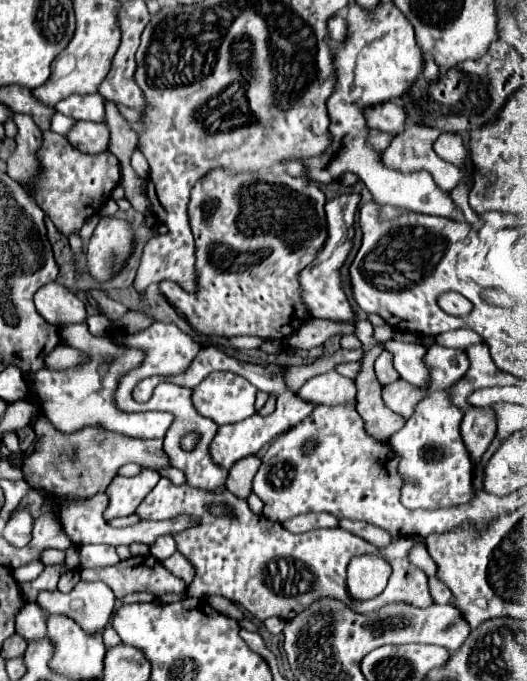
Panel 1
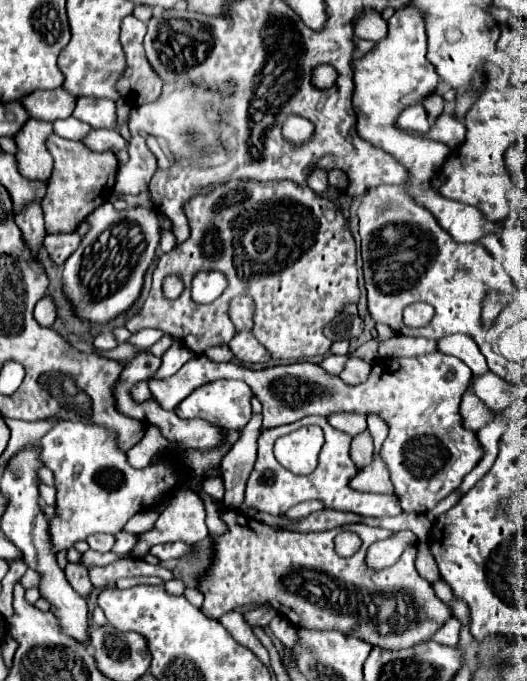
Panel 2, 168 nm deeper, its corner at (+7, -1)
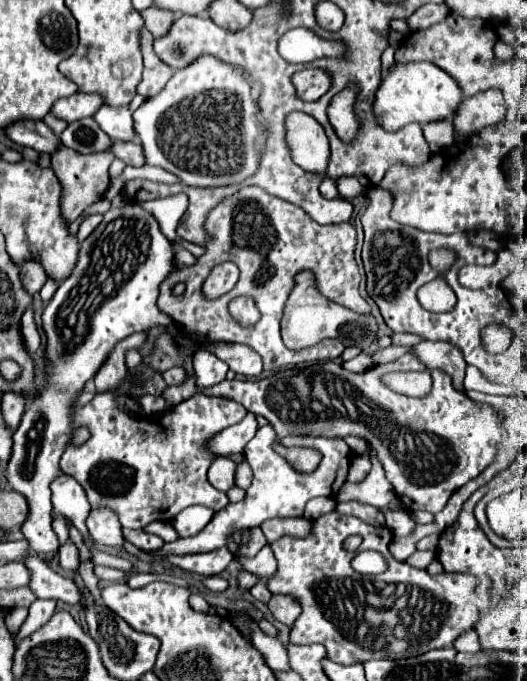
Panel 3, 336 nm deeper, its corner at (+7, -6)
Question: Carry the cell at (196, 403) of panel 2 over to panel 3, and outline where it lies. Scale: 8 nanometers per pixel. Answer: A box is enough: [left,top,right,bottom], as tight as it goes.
[59,393,245,529]

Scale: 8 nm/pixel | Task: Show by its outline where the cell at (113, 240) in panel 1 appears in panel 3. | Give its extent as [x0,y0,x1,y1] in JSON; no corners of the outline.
[3,203,173,563]

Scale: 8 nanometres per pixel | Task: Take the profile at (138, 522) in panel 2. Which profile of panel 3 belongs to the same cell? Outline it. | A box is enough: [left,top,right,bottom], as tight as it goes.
[143,521,177,543]

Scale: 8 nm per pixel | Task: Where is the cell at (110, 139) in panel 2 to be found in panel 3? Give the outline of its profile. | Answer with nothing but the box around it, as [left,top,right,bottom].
[109,141,145,167]

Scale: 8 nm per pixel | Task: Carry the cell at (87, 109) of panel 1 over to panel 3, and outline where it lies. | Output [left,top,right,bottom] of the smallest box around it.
[93,105,133,141]

